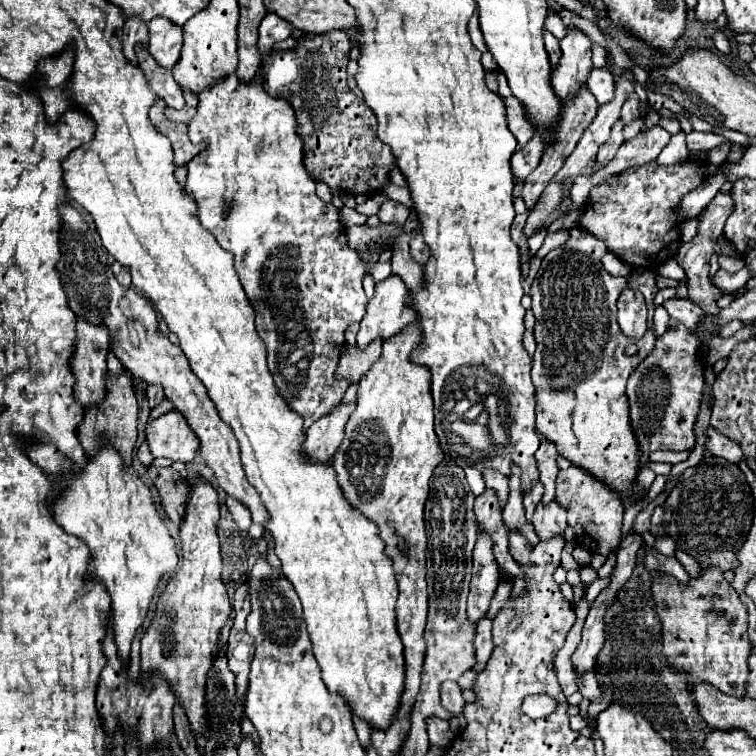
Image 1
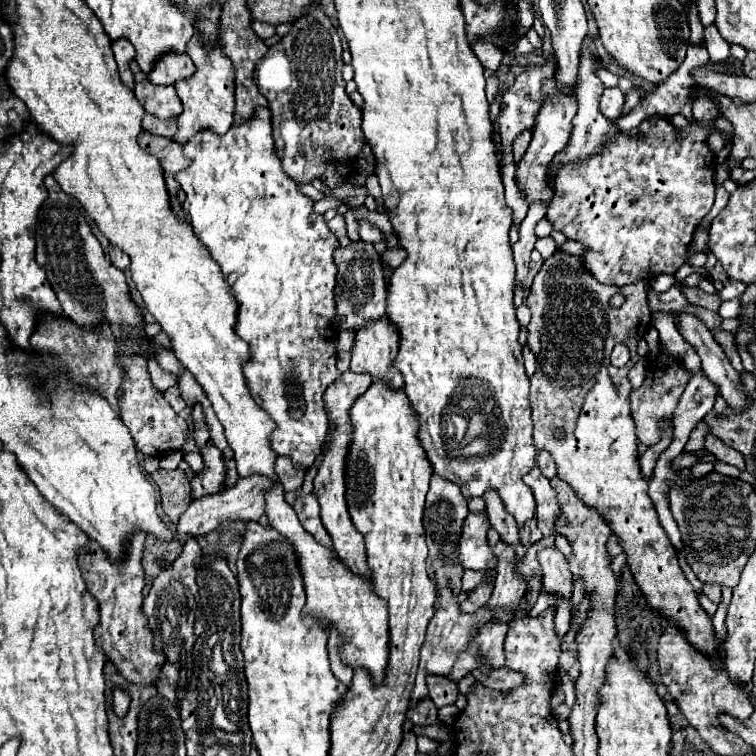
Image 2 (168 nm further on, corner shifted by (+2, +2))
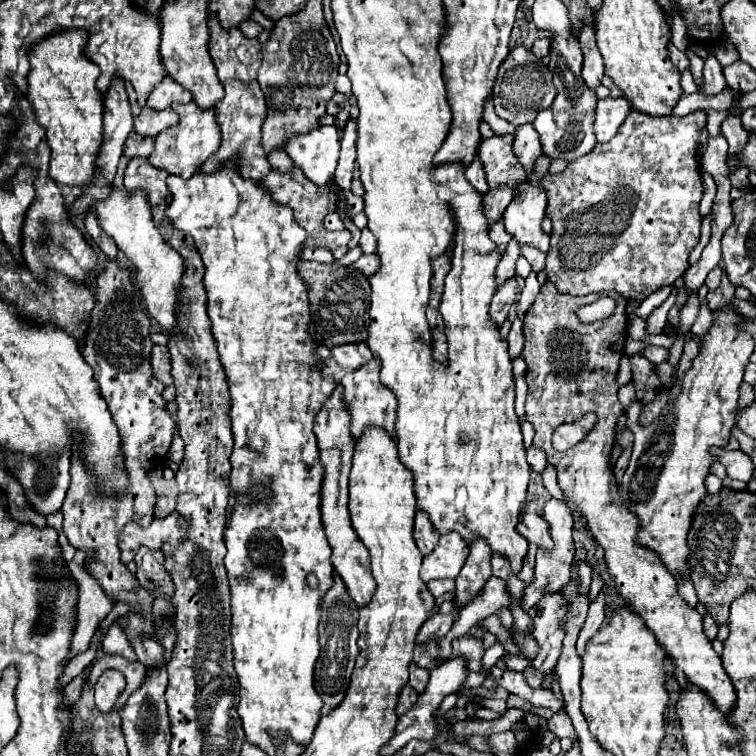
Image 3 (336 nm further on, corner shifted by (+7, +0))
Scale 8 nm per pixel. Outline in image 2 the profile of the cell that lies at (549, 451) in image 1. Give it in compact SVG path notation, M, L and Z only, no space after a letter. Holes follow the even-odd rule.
M534 466L530 470L530 474L524 476L524 482L532 488L532 494L536 498L538 528L542 530L544 536L550 536L554 532L554 524L556 524L556 508L558 508L556 492L552 490L550 482L542 476L538 466Z

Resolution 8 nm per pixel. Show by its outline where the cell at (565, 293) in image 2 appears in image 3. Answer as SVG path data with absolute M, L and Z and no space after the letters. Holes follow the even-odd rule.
M545 280L535 302L523 314L525 344L521 354L527 362L529 384L525 420L535 428L533 446L545 450L549 464L557 472L559 488L581 510L591 536L605 550L605 562L611 578L615 580L617 592L629 602L631 610L645 620L647 628L675 660L677 670L683 672L689 682L705 690L715 706L727 714L735 702L735 690L721 666L719 654L713 650L703 632L703 618L679 596L677 582L659 554L637 542L639 518L621 500L621 490L611 464L611 450L617 442L617 422L623 414L617 398L617 372L627 340L627 298L617 294L617 310L613 316L593 324L583 324L577 318L577 310L583 304L595 302L599 296L601 294L561 294L553 282ZM589 412L595 412L597 416L593 430L567 452L555 452L551 446L553 428L565 422L577 422Z

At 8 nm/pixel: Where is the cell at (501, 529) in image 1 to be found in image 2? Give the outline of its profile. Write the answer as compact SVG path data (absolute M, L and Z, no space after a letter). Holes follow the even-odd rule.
M484 514L466 516L458 544L458 560L464 570L496 568L496 558L486 542L486 530L488 530L488 518Z

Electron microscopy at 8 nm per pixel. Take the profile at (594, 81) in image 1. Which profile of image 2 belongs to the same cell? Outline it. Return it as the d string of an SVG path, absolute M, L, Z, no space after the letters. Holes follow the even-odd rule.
M606 88L600 98L600 112L608 120L616 120L622 114L622 108L624 108L624 94L620 92L620 88Z

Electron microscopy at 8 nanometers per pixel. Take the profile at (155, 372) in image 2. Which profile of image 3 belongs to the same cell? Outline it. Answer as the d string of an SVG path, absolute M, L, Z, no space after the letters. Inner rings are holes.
M153 346L153 352L151 352L151 366L153 366L153 374L165 384L173 384L173 378L171 378L171 358L169 358L169 348L167 346Z

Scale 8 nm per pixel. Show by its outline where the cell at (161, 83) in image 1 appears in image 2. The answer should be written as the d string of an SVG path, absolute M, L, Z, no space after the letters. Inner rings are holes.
M132 60L130 70L136 80L136 98L140 100L140 106L146 114L152 114L156 118L176 118L182 112L182 102L174 90L174 86L154 86L150 80L138 70L138 64Z

